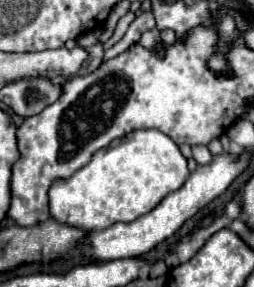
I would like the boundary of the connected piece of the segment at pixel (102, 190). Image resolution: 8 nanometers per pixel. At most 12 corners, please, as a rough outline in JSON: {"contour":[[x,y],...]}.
{"contour":[[134,130],[52,182],[50,214],[102,230],[182,188],[186,158]]}

